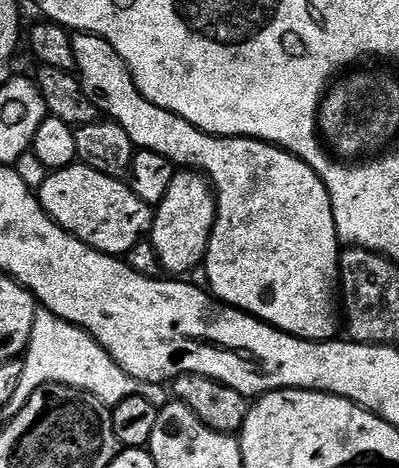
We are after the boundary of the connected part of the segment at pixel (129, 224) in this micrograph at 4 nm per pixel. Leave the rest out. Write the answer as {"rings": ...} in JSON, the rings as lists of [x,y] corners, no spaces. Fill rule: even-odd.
{"rings":[[[68,165],[65,169],[58,169],[47,174],[48,177],[38,185],[38,196],[40,205],[52,220],[57,221],[67,233],[73,233],[82,243],[99,253],[110,253],[113,255],[127,255],[130,247],[134,247],[139,241],[145,240],[146,234],[152,228],[154,216],[153,206],[147,205],[138,195],[134,195],[131,184],[123,180],[107,177],[90,167],[81,165]]]}

